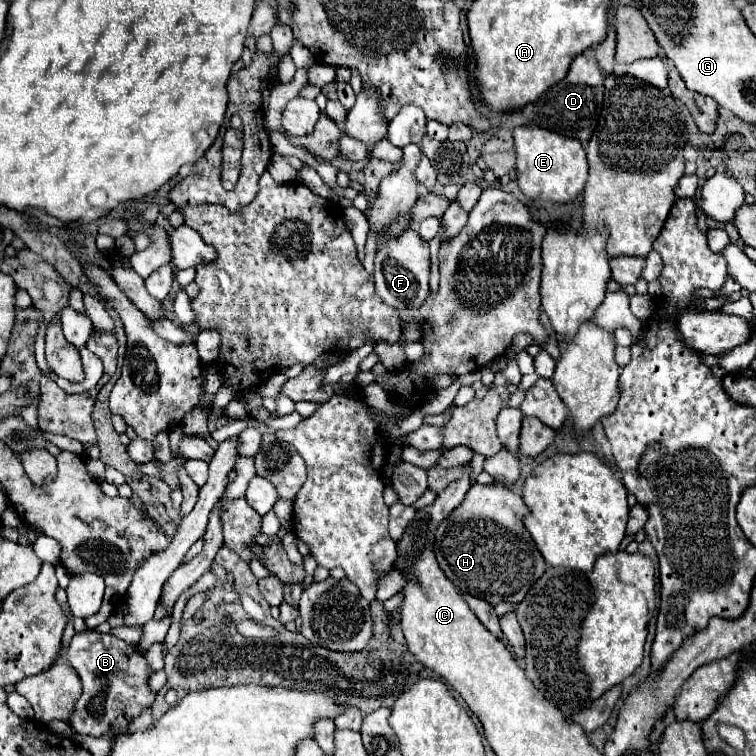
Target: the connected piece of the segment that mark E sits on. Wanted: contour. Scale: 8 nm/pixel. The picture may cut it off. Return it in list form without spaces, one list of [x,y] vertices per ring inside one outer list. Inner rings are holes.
[[[519,126],[513,136],[517,150],[517,182],[527,198],[543,198],[555,204],[565,204],[583,194],[587,182],[587,160],[579,140],[565,138],[539,126]]]

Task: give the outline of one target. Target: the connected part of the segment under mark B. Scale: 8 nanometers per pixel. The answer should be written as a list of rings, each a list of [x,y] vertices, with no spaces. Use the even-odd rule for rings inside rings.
[[[87,630],[77,632],[67,646],[61,646],[61,652],[67,656],[67,662],[75,672],[79,674],[83,682],[83,694],[75,704],[73,718],[69,724],[79,734],[105,734],[109,730],[115,730],[117,734],[127,732],[129,722],[141,714],[143,708],[151,706],[155,700],[155,694],[149,690],[147,680],[149,672],[145,668],[145,658],[141,652],[135,650],[133,644],[127,644],[123,640],[117,640],[113,634]],[[143,662],[143,676],[141,676],[141,664]]]

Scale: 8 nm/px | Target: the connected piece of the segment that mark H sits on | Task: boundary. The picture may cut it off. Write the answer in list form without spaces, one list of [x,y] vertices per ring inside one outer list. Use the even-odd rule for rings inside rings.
[[[473,484],[467,492],[463,504],[455,508],[437,528],[433,552],[437,556],[437,562],[445,576],[465,594],[471,594],[475,598],[487,600],[489,604],[499,602],[513,602],[519,604],[529,588],[541,578],[547,566],[543,566],[543,558],[539,550],[535,548],[529,532],[523,526],[523,516],[529,514],[529,508],[525,506],[523,498],[515,494],[513,490],[505,486],[481,486]]]

